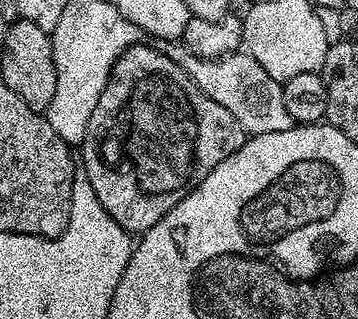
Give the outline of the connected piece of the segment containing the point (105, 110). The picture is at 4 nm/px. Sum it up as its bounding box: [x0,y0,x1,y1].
[81,45,244,236]

